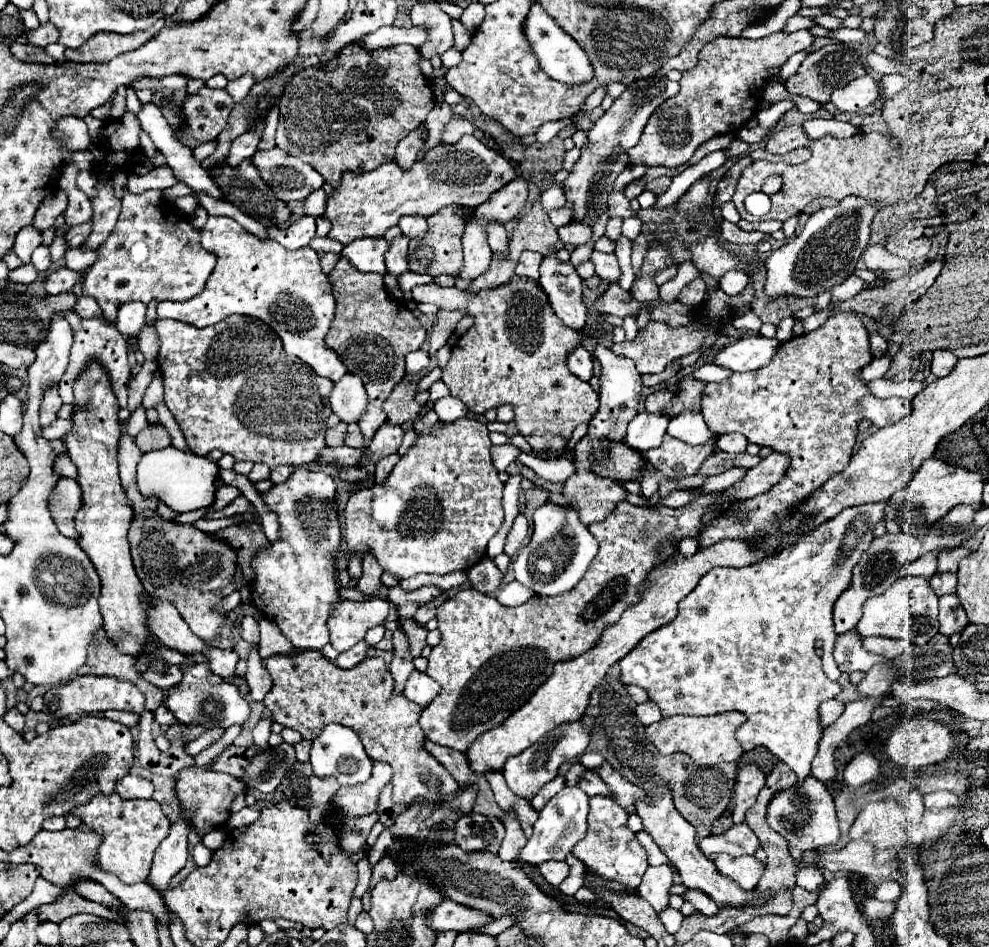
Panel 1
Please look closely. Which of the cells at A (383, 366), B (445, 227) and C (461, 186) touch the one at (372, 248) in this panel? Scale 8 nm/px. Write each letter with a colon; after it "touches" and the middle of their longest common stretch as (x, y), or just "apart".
A: touches (358, 269)
B: apart
C: touches (363, 237)

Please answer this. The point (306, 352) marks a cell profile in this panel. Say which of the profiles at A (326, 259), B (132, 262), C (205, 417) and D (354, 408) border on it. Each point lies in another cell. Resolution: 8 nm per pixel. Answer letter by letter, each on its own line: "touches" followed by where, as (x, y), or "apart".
A: touches (320, 264)
B: touches (208, 277)
C: touches (262, 322)
D: touches (340, 377)

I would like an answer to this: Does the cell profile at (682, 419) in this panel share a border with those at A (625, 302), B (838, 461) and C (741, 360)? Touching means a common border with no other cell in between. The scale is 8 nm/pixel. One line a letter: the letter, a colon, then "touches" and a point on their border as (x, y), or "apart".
A: apart
B: touches (707, 424)
C: apart

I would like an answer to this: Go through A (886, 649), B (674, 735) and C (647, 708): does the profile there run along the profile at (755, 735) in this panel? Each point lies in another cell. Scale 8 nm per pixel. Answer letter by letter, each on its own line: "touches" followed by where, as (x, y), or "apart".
A: apart
B: touches (717, 714)
C: touches (658, 706)

